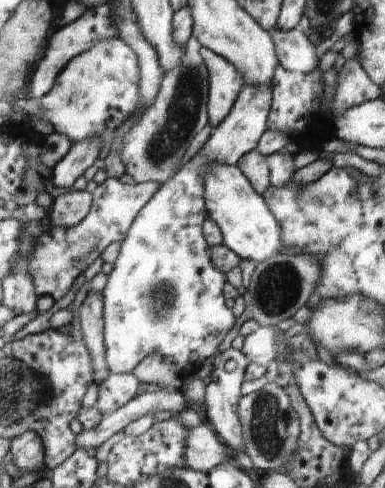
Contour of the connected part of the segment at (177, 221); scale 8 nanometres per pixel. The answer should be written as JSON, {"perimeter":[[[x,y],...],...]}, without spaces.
{"perimeter":[[[249,84],[249,86],[244,86],[241,94],[237,98],[237,102],[234,103],[233,110],[231,110],[230,114],[223,119],[223,122],[219,124],[219,126],[212,129],[212,132],[203,147],[200,148],[186,164],[183,164],[183,166],[181,166],[165,184],[160,185],[159,190],[151,198],[150,202],[139,212],[139,215],[134,220],[134,224],[131,224],[129,234],[121,244],[119,255],[114,261],[113,269],[109,275],[107,275],[105,288],[103,288],[101,292],[101,294],[103,294],[103,340],[106,348],[107,368],[109,368],[111,373],[133,373],[134,369],[143,359],[146,359],[147,356],[153,354],[153,352],[157,352],[157,354],[163,358],[163,362],[165,362],[167,368],[171,368],[171,370],[173,370],[175,374],[178,374],[182,379],[187,378],[189,374],[195,375],[197,373],[203,360],[211,358],[211,356],[217,352],[217,348],[219,348],[219,344],[223,342],[225,334],[233,328],[235,316],[233,316],[233,312],[227,308],[225,298],[223,298],[225,274],[221,274],[221,270],[214,266],[210,254],[211,246],[207,244],[205,233],[201,232],[201,224],[205,224],[203,220],[207,219],[207,214],[205,214],[206,200],[203,198],[203,176],[205,176],[203,172],[207,170],[207,166],[209,166],[211,162],[236,165],[243,154],[255,149],[258,146],[259,140],[262,138],[262,135],[267,131],[267,120],[269,119],[272,107],[273,93],[271,92],[270,86],[263,86],[263,84],[259,84],[259,86],[251,86],[251,84]]]}

